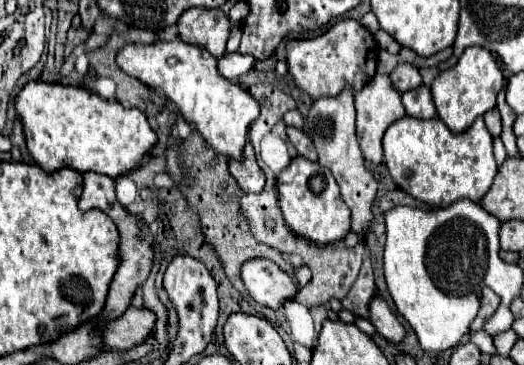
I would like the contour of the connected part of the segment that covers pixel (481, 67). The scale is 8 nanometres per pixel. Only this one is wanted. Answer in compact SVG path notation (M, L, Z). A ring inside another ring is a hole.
M471 46L467 48L459 62L443 70L431 84L433 102L437 108L437 116L447 124L451 132L463 132L477 116L483 116L487 110L497 106L497 94L503 88L503 76L499 70L497 60L491 56L491 52L483 46Z

